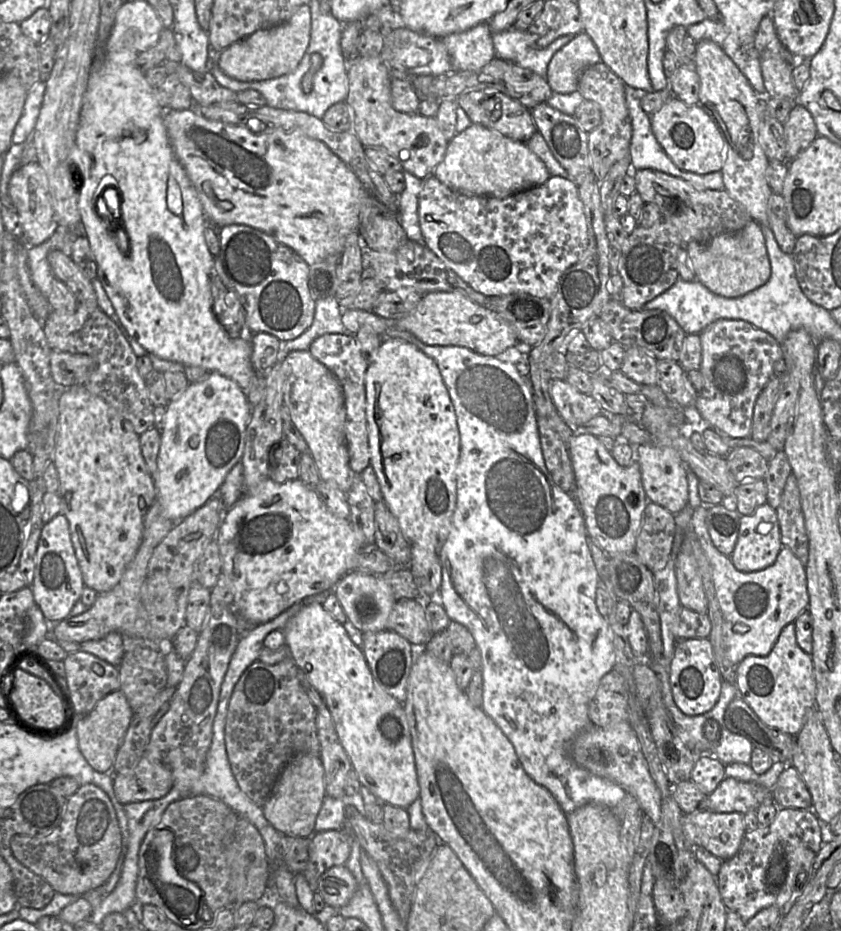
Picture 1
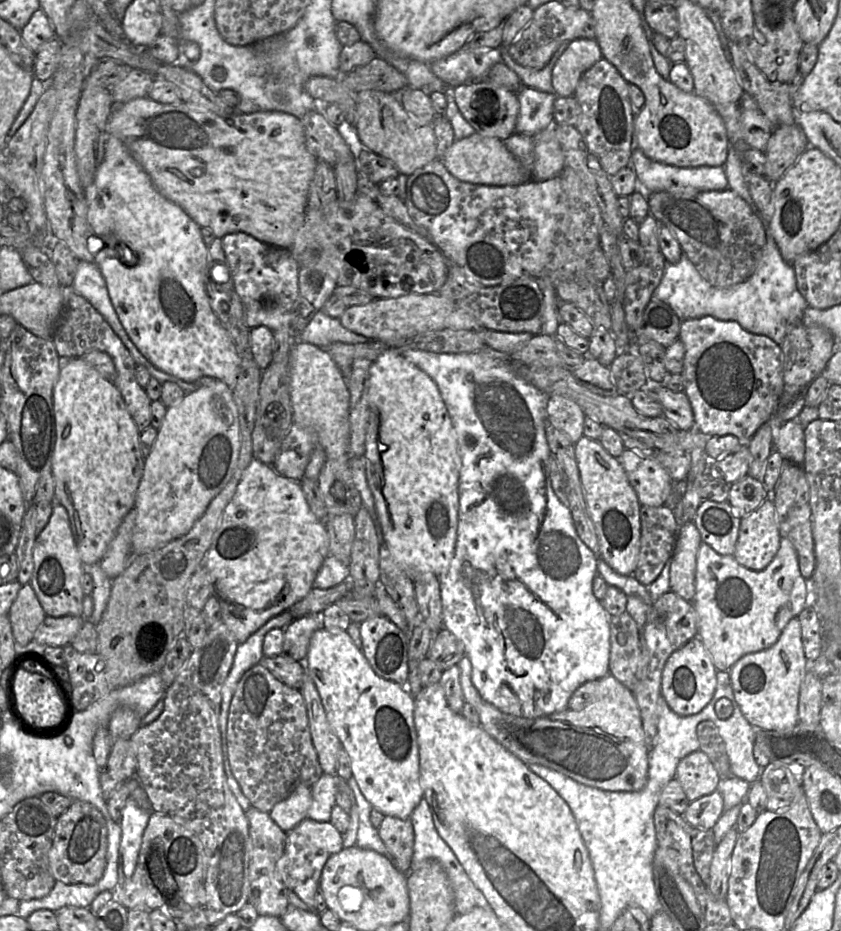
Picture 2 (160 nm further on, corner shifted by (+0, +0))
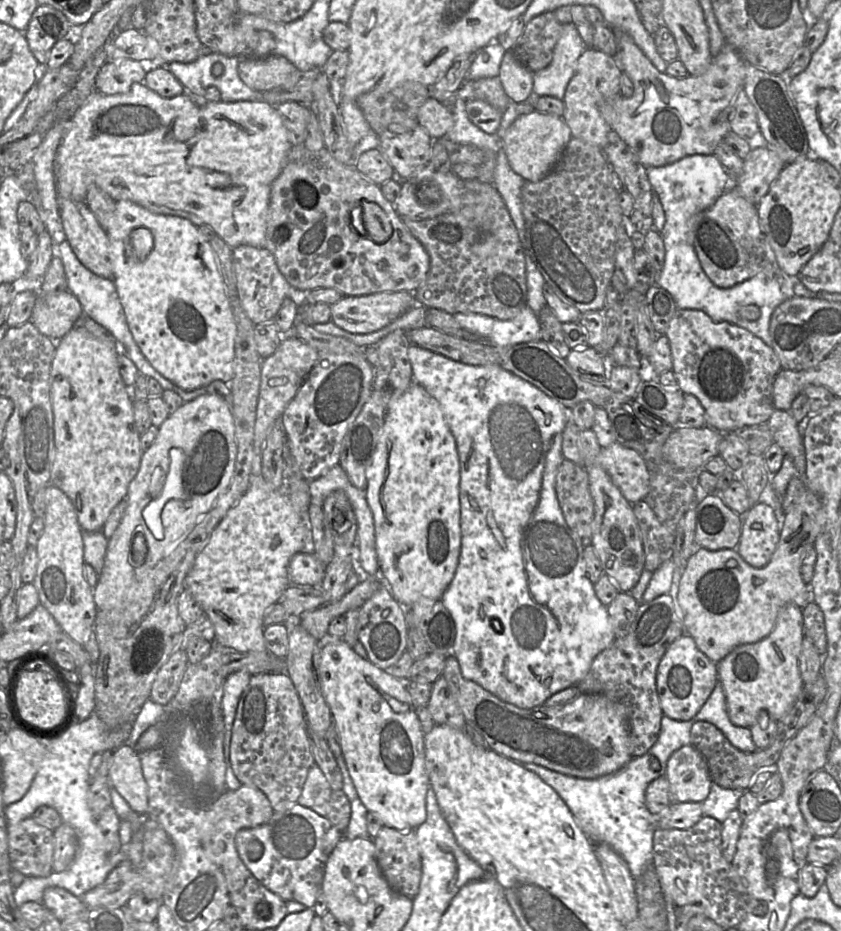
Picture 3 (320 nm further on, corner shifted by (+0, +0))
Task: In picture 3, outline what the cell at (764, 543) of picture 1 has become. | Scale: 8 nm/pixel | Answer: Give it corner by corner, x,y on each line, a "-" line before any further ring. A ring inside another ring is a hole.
760,501
743,516
737,552
750,566
763,568
771,560
781,535
781,520
774,508

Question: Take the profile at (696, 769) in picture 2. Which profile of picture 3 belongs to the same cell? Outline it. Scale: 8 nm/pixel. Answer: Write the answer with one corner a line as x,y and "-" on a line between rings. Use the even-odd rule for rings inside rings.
686,745
675,751
668,760
665,776
670,783
673,802
703,803
711,789
712,779
706,759
693,745

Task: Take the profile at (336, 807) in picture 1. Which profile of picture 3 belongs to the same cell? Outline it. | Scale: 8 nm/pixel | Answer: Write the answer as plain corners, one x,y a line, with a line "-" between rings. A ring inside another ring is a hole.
314,764
308,771
297,803
310,808
322,817
326,817
329,812
331,792
330,784
325,775
319,766

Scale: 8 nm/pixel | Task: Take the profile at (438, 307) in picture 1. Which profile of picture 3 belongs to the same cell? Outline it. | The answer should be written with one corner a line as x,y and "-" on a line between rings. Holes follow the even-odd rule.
380,292
343,296
331,305
331,321
354,334
369,334
388,326
417,304
414,293

